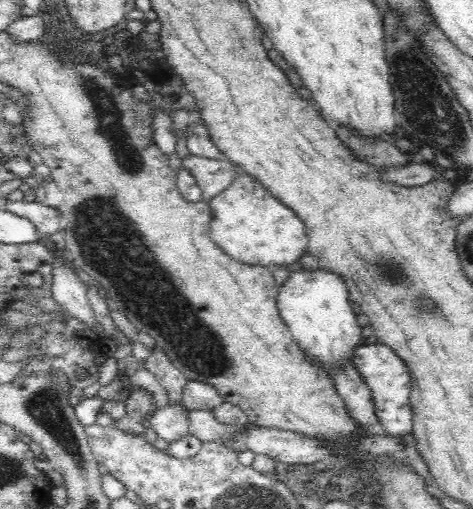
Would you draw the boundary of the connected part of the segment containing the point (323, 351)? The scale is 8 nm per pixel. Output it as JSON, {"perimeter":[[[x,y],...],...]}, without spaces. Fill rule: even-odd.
{"perimeter":[[[303,267],[295,272],[289,271],[289,276],[278,288],[276,307],[279,316],[291,331],[293,338],[299,343],[305,353],[313,354],[323,367],[330,370],[333,365],[340,365],[343,359],[351,360],[354,349],[363,342],[362,328],[357,325],[355,313],[349,304],[349,289],[344,278],[330,270]]]}

